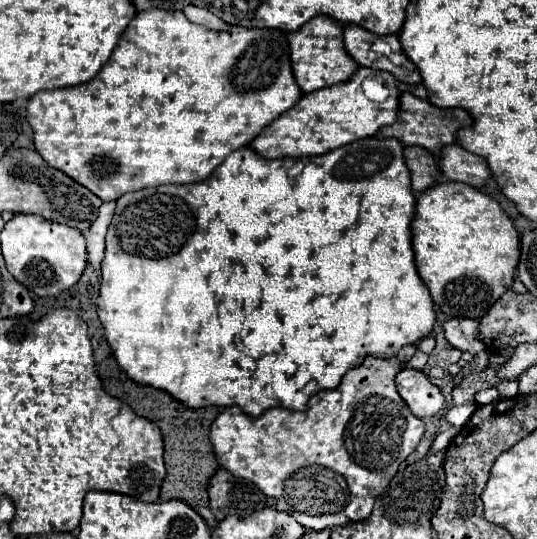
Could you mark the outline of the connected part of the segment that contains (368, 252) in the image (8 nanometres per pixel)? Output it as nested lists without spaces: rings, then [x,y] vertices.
[[[368,136],[366,140],[356,140],[354,144],[346,144],[342,148],[336,148],[334,152],[326,152],[322,156],[300,156],[300,158],[264,158],[258,156],[258,152],[254,152],[252,148],[244,146],[234,150],[206,180],[196,182],[196,184],[182,184],[182,186],[154,186],[154,188],[144,188],[144,190],[136,190],[130,194],[124,194],[116,200],[116,210],[114,210],[114,218],[110,222],[108,234],[106,234],[106,254],[102,260],[102,286],[100,286],[100,298],[98,298],[98,318],[104,326],[104,336],[118,360],[118,364],[122,366],[122,370],[126,370],[126,374],[138,382],[138,384],[148,384],[160,390],[170,392],[176,400],[184,402],[190,408],[204,408],[204,406],[240,406],[242,412],[246,412],[248,416],[260,416],[264,410],[280,406],[280,408],[290,408],[290,410],[304,410],[308,404],[308,398],[304,394],[304,388],[310,380],[318,382],[318,388],[336,388],[340,378],[354,366],[360,366],[362,360],[366,356],[378,356],[378,358],[386,358],[386,356],[394,356],[398,354],[398,350],[406,344],[416,344],[418,340],[430,336],[434,322],[436,322],[436,312],[434,312],[434,302],[432,296],[426,288],[426,284],[422,282],[416,264],[414,264],[414,250],[412,250],[412,218],[414,218],[414,210],[416,210],[416,196],[410,188],[410,172],[406,168],[406,160],[404,160],[404,144],[396,138],[384,138],[378,140],[374,136]]]

